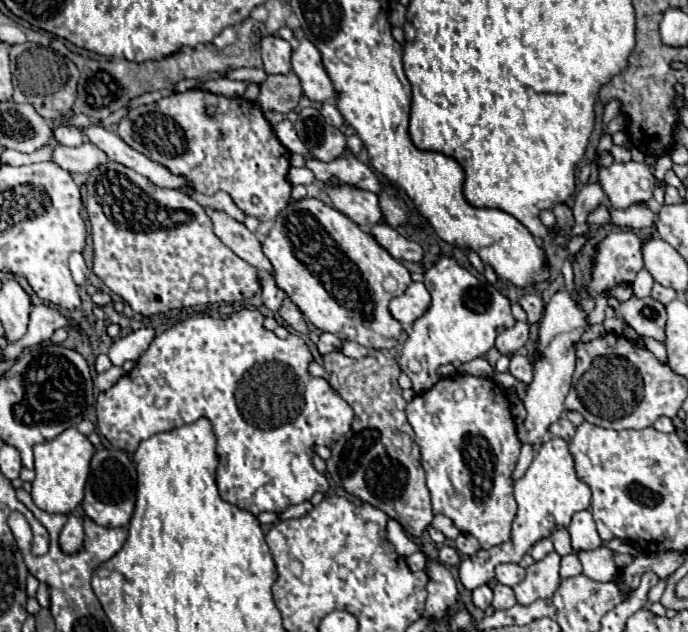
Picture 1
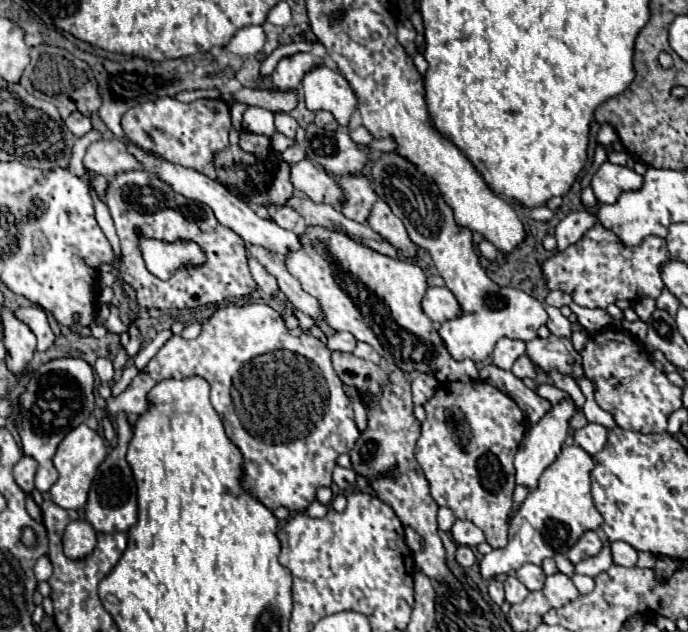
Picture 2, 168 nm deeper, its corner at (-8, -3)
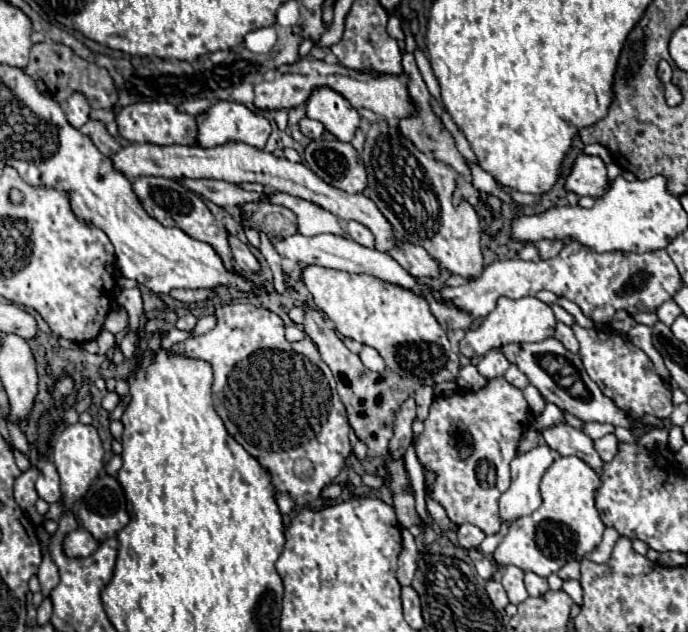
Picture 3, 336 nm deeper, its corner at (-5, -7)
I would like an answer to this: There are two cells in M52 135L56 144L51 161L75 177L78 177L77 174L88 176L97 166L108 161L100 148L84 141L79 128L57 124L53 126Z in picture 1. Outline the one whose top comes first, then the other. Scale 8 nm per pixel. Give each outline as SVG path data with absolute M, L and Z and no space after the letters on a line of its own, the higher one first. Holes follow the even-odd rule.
M57 124L52 129L53 138L58 145L76 147L84 142L83 133L74 126L61 126Z
M84 141L81 146L70 147L55 144L51 161L62 170L78 177L88 176L97 166L108 161L107 155L91 142Z

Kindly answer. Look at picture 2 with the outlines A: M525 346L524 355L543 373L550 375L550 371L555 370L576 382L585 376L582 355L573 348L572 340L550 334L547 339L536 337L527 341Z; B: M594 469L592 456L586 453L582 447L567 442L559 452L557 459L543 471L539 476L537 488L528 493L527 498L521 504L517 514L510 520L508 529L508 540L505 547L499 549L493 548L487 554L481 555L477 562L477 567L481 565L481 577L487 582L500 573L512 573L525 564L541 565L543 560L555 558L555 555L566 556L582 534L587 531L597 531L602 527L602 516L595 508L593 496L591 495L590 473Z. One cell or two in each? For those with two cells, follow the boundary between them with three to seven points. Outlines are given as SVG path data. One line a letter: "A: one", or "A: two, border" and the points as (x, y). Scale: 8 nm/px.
A: one
B: one

